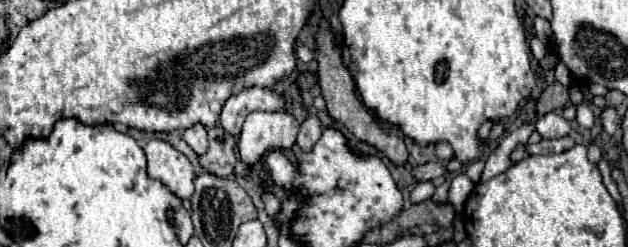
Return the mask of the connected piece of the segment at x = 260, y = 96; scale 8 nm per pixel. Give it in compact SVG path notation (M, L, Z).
M248 88L230 96L222 108L220 124L232 136L238 136L242 130L244 118L254 110L284 110L284 100L280 94L268 88Z

